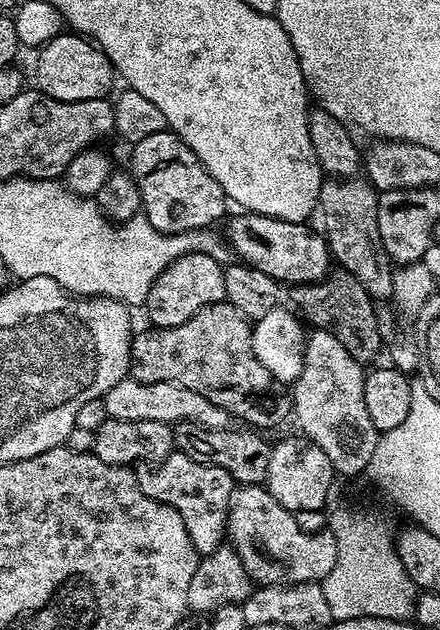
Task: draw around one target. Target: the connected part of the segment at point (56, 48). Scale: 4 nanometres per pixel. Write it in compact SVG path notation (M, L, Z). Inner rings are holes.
M61 33L37 52L34 73L37 90L60 101L90 101L107 98L116 83L114 66L100 47L77 33Z

